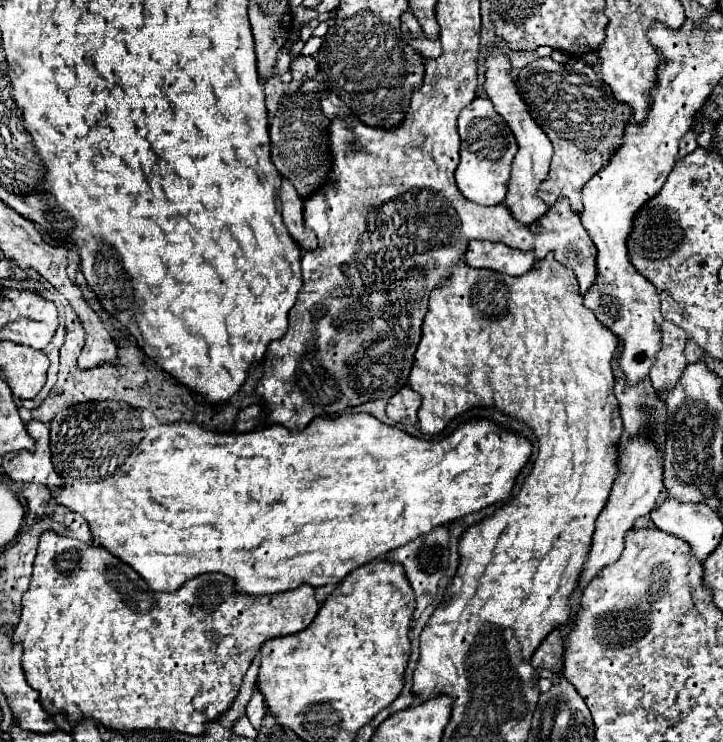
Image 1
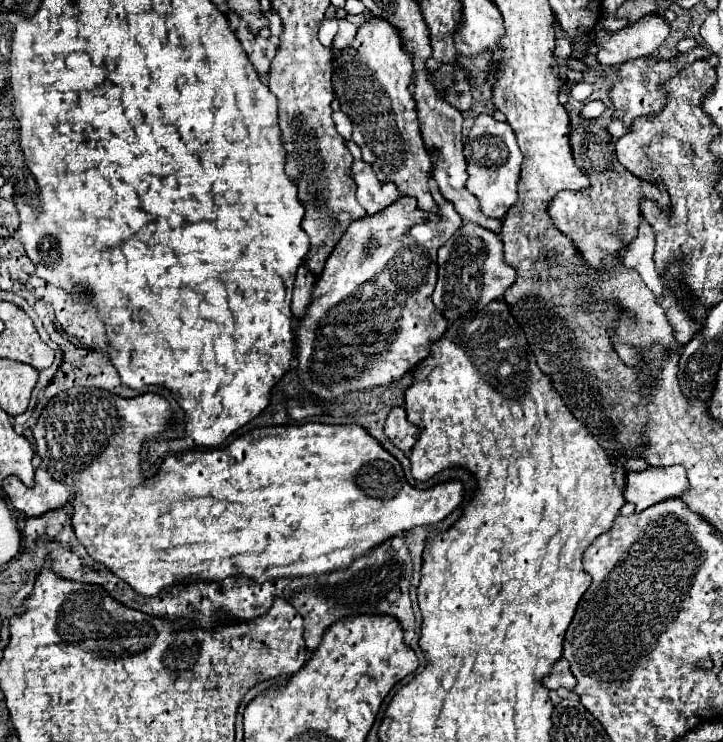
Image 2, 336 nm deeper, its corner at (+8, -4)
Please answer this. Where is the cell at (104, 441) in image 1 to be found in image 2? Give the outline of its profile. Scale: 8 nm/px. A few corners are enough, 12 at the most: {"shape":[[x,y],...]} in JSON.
{"shape":[[76,387],[32,433],[88,555],[140,595],[324,575],[432,525],[360,425],[140,475],[172,409]]}

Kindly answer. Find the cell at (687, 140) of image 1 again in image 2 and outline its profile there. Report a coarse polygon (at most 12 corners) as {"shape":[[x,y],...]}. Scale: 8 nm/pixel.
{"shape":[[642,219],[622,263],[640,273],[660,299],[664,285],[654,269],[654,233]]}

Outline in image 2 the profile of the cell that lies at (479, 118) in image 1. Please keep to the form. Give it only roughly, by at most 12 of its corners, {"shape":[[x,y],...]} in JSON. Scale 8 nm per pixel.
{"shape":[[480,115],[464,141],[466,189],[504,219],[522,153],[508,123]]}

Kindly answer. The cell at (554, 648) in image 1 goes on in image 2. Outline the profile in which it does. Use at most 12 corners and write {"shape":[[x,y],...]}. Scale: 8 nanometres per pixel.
{"shape":[[566,659],[554,665],[542,683],[548,689],[574,689],[576,679]]}

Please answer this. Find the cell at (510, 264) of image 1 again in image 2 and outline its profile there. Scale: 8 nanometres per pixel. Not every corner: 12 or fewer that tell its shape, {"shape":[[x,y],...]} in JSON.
{"shape":[[464,225],[438,251],[432,299],[454,323],[502,297],[502,239]]}

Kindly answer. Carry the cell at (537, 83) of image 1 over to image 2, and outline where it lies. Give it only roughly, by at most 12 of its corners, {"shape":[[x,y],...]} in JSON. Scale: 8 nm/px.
{"shape":[[572,125],[592,187],[548,213],[596,271],[638,235],[640,201],[670,211],[662,185],[632,175],[606,129]]}

